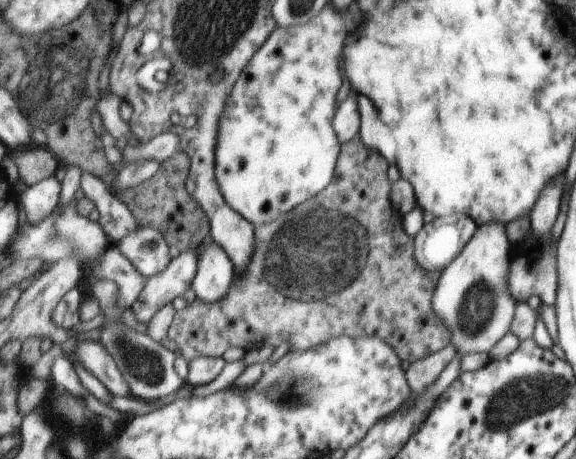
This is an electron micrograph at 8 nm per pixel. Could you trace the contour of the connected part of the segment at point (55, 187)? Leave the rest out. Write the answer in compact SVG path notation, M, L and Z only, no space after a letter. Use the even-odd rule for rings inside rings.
M54 176L28 185L18 198L23 205L26 220L33 226L41 224L47 216L53 214L55 208L58 208L61 193L62 184Z

